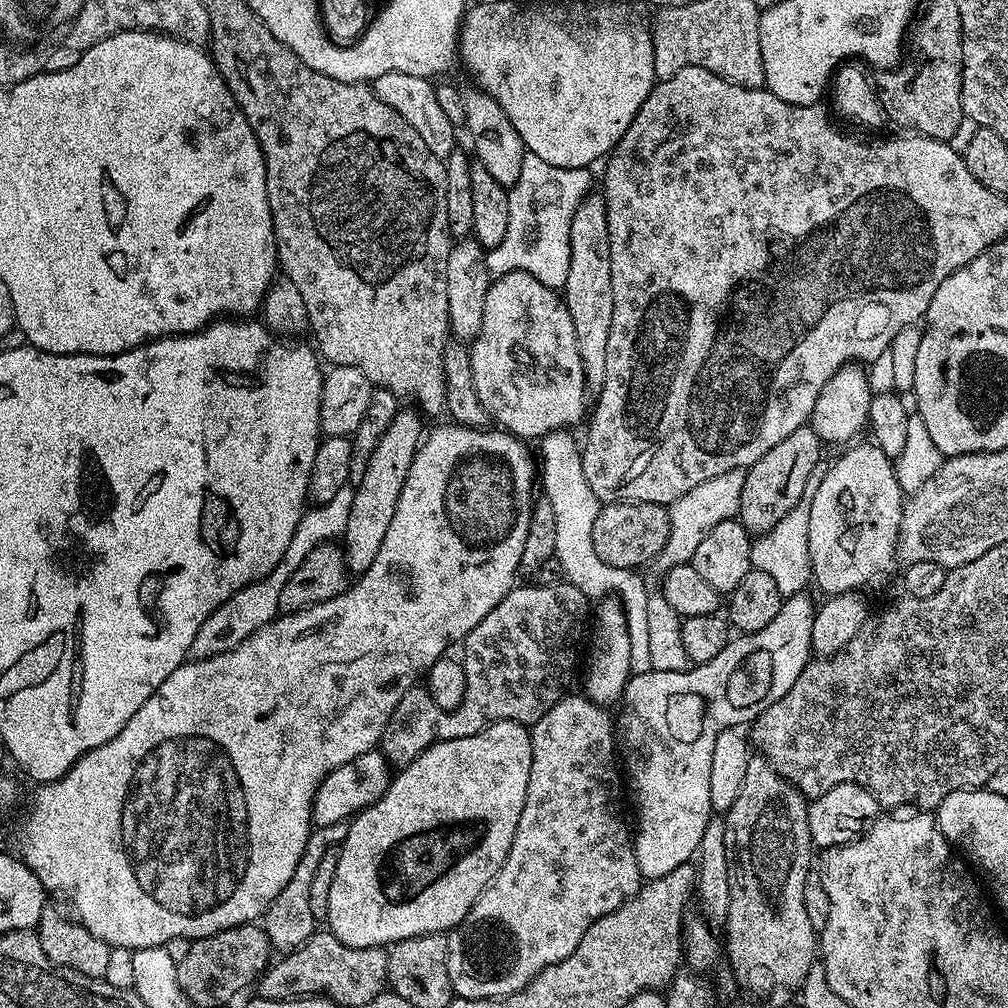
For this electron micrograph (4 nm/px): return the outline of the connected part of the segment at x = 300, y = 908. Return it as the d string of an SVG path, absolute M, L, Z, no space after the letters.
M342 823L316 828L308 835L306 850L302 850L302 858L298 858L298 866L294 866L294 874L290 874L290 882L282 886L282 890L274 898L274 902L270 902L270 906L264 911L262 917L264 933L277 953L287 954L296 951L312 937L313 932L317 931L318 922L310 910L310 885L326 850L343 844L347 833L348 824Z

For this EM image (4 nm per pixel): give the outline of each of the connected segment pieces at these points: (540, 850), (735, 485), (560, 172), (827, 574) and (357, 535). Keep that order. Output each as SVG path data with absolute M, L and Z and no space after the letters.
M565 694L560 697L560 700L554 706L550 706L550 710L546 710L546 714L542 714L542 718L538 718L538 722L531 725L530 735L532 737L532 765L530 766L530 782L526 786L526 806L522 806L522 818L518 818L518 830L514 834L514 842L510 846L510 854L506 854L506 862L500 867L500 872L496 877L492 879L492 883L485 888L482 895L480 895L474 902L474 906L466 914L466 918L461 924L456 925L455 928L451 929L450 935L448 936L448 973L450 974L450 982L452 983L452 991L457 996L462 998L490 998L491 996L509 996L514 994L518 990L522 990L525 986L534 979L538 973L546 966L551 964L557 964L562 962L562 958L566 958L570 954L574 954L574 950L578 946L578 942L582 942L582 934L586 934L586 930L590 930L590 926L598 918L602 918L606 914L610 914L618 906L622 906L626 903L630 897L640 889L642 883L642 877L638 870L638 862L636 861L636 845L634 843L633 833L624 825L622 817L616 813L616 808L612 805L612 800L616 800L620 796L620 780L622 784L622 772L618 767L618 732L614 727L614 720L608 717L609 709L602 704L596 704L594 701L589 700L584 694L579 696L571 696L571 694Z
M743 468L726 470L726 474L718 474L718 478L710 478L706 482L694 486L694 490L682 494L682 498L667 505L670 518L670 538L666 538L666 546L660 551L658 557L661 569L667 570L676 564L689 563L694 550L698 550L702 538L706 538L706 534L710 534L710 530L714 530L714 526L718 526L718 522L733 519L739 513L744 473Z
M525 154L522 158L522 174L518 174L518 182L508 194L510 230L506 230L506 238L498 242L498 246L487 249L484 258L489 277L505 276L511 272L528 272L547 288L563 289L566 274L570 270L570 222L580 203L589 195L591 188L588 187L592 184L592 174L586 168L550 166L550 162L542 162L542 158Z
M856 442L851 446L845 447L843 449L845 452L840 457L835 457L832 460L832 465L826 474L826 478L822 478L818 490L811 493L812 505L810 506L810 534L808 537L810 538L810 558L812 559L812 580L828 596L838 596L841 592L856 592L857 590L861 590L860 588L866 587L867 584L872 584L875 580L882 579L891 570L892 563L897 563L898 560L898 537L900 534L900 523L904 517L906 496L905 493L900 491L900 487L898 486L893 457L887 456L874 442L867 442L868 444L860 443Z
M407 407L396 411L390 426L386 426L386 434L382 434L378 446L374 446L370 462L366 462L366 474L355 481L350 518L346 518L346 530L342 537L344 561L348 563L349 573L359 574L370 570L374 558L378 558L382 538L386 538L386 530L390 530L390 522L398 506L398 494L402 494L402 486L410 474L410 462L414 462L414 454L425 435L425 421L421 413L415 407Z

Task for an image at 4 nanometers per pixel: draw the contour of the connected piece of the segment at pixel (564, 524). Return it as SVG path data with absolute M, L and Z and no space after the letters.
M573 431L551 432L542 438L544 444L538 452L538 480L544 484L543 495L550 502L556 519L556 554L555 560L562 566L563 579L569 584L578 586L589 601L600 602L605 598L619 600L624 607L626 626L630 634L630 672L632 676L641 676L653 671L650 662L648 645L648 626L646 602L650 589L644 585L639 571L631 568L615 568L594 551L594 518L598 518L602 502L590 490L590 482L586 482L586 474L582 466L582 451Z

